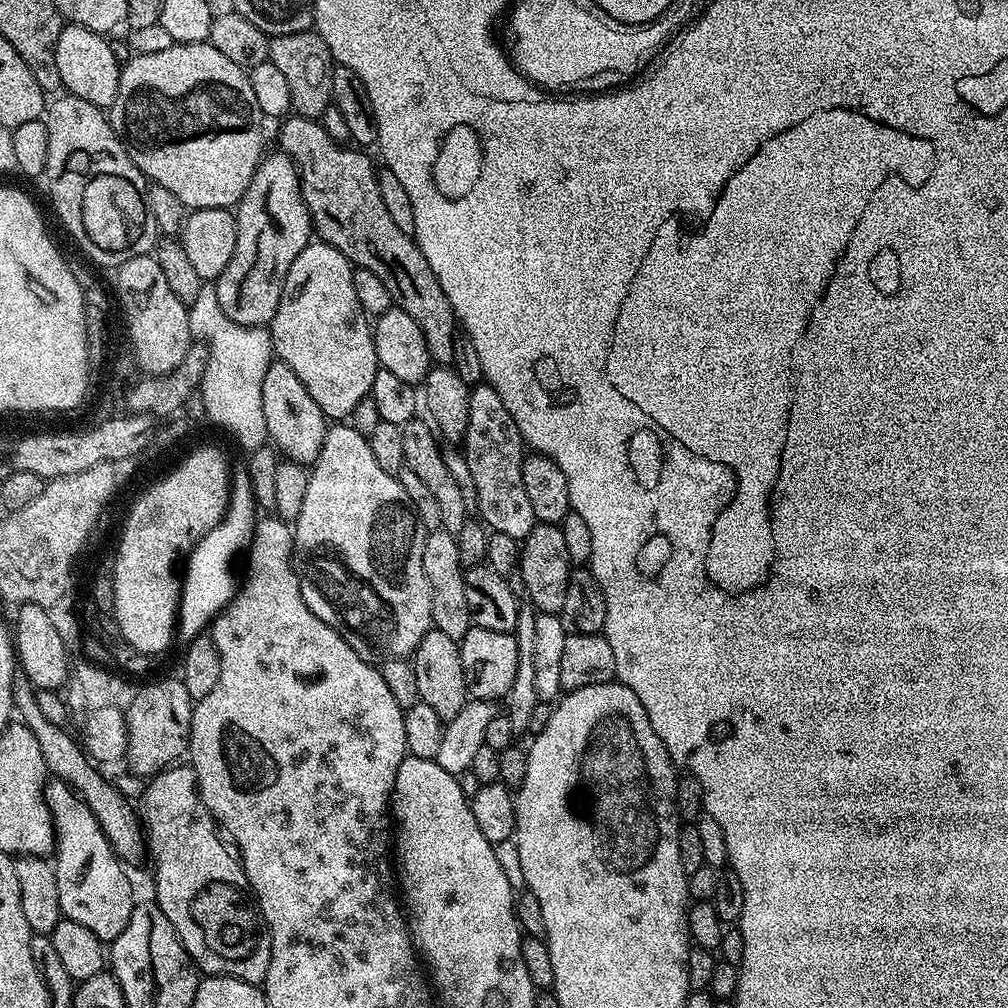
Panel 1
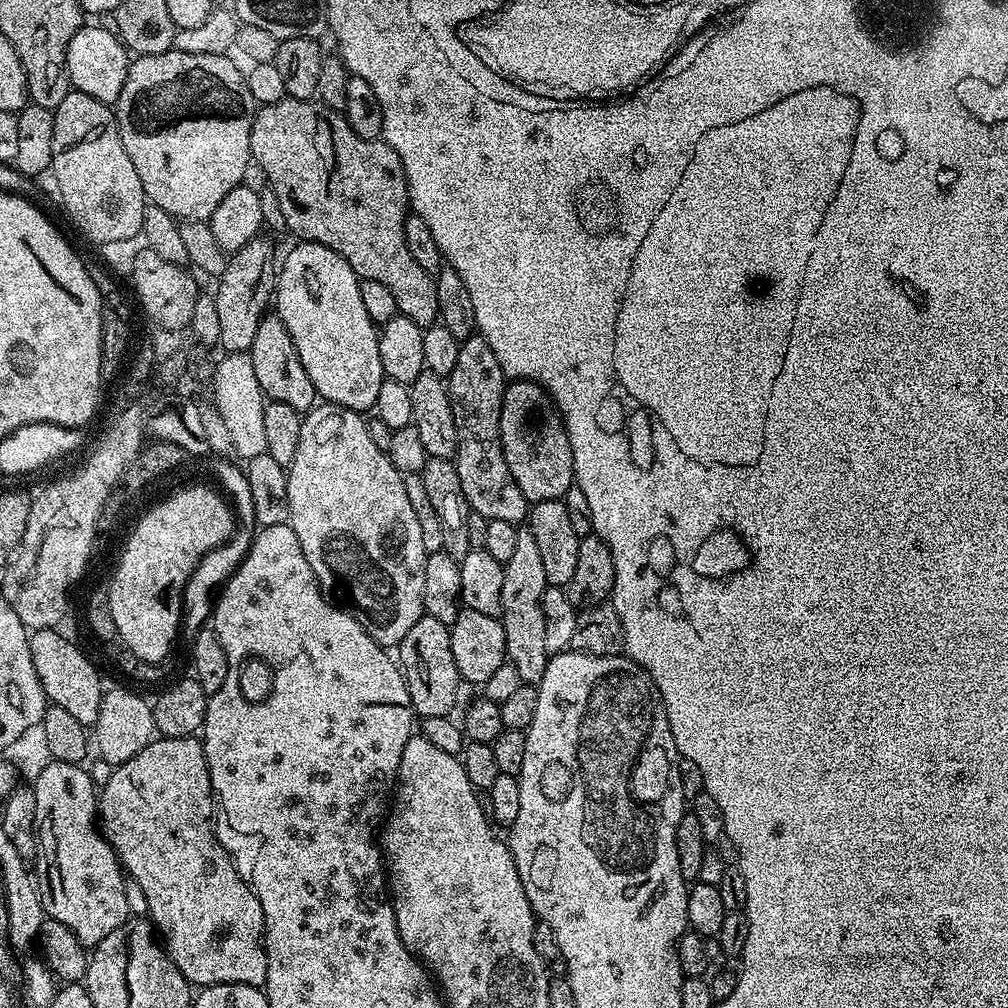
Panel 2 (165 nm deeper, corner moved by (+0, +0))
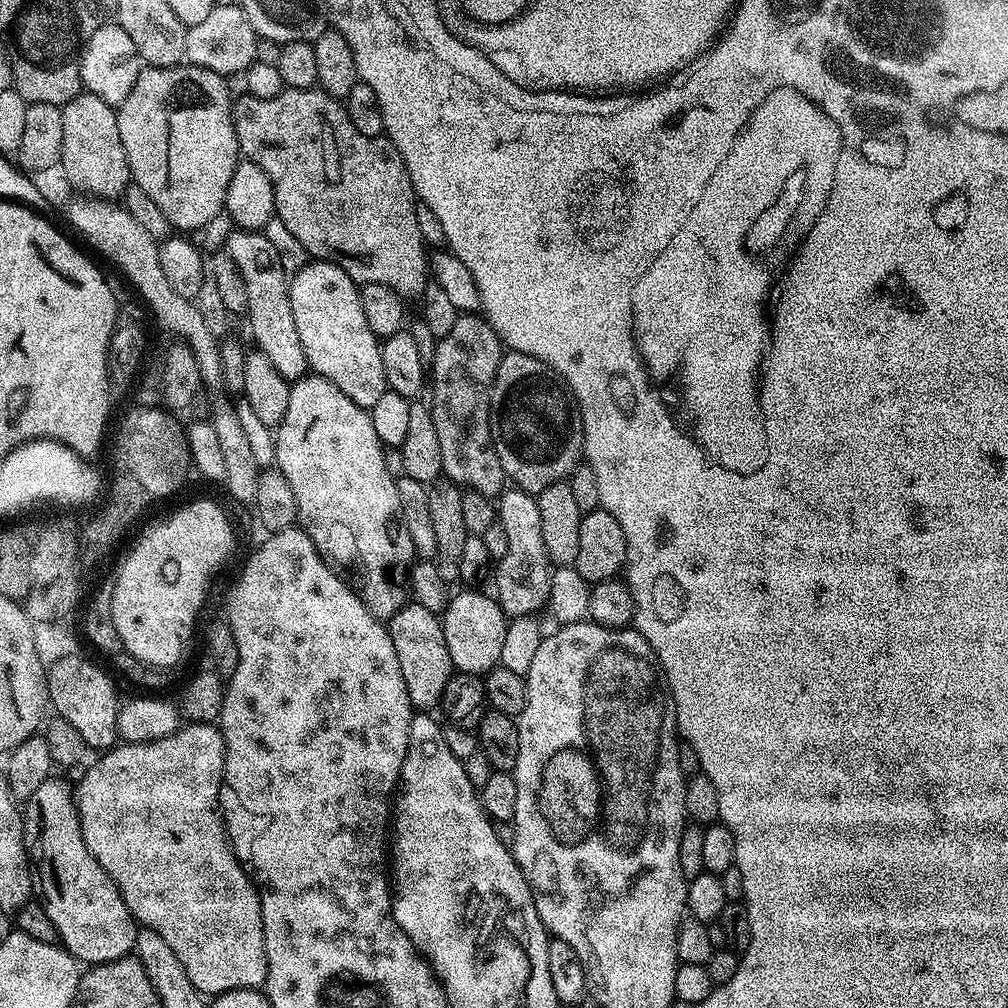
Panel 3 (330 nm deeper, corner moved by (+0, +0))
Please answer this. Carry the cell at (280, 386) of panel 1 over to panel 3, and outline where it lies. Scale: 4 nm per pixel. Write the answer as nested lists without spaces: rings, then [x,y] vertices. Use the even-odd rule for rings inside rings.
[[[236,230],[226,244],[230,258],[234,258],[234,266],[242,274],[242,282],[246,282],[246,302],[248,311],[248,328],[252,331],[255,351],[262,353],[270,360],[270,366],[282,374],[289,382],[301,380],[309,375],[308,359],[302,346],[302,338],[298,338],[298,329],[294,327],[294,314],[290,310],[289,273],[284,272],[281,259],[260,230]]]

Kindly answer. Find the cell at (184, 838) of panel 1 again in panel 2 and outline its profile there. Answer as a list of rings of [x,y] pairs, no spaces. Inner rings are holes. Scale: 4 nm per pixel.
[[[195,735],[179,736],[178,738],[154,738],[134,758],[126,762],[115,765],[105,782],[104,788],[98,792],[98,824],[104,834],[104,839],[116,852],[121,865],[129,877],[132,877],[146,896],[150,917],[159,939],[162,941],[169,958],[178,966],[178,970],[188,980],[192,986],[207,986],[210,984],[251,984],[262,986],[266,982],[266,966],[268,965],[268,952],[264,949],[264,915],[260,899],[257,898],[252,887],[247,884],[238,874],[233,857],[228,856],[226,849],[220,845],[220,840],[216,837],[216,832],[212,829],[212,808],[214,812],[214,800],[210,774],[208,773],[208,763],[204,753],[203,743]]]

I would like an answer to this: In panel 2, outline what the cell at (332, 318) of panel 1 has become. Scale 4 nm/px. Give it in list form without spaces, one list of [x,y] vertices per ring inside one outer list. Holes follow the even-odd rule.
[[[296,242],[278,268],[274,312],[290,334],[321,401],[361,414],[375,409],[385,374],[378,358],[378,328],[362,303],[361,279],[334,250]]]

